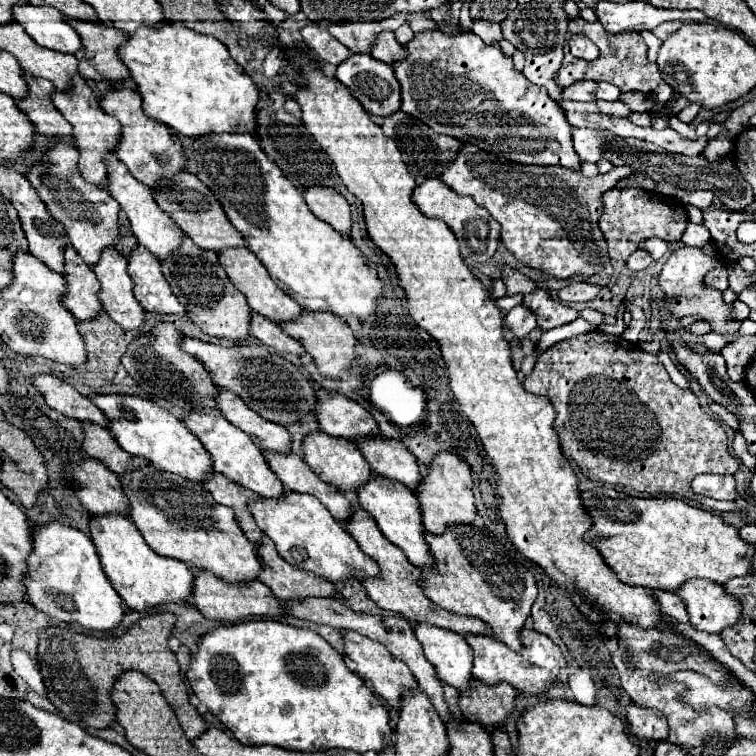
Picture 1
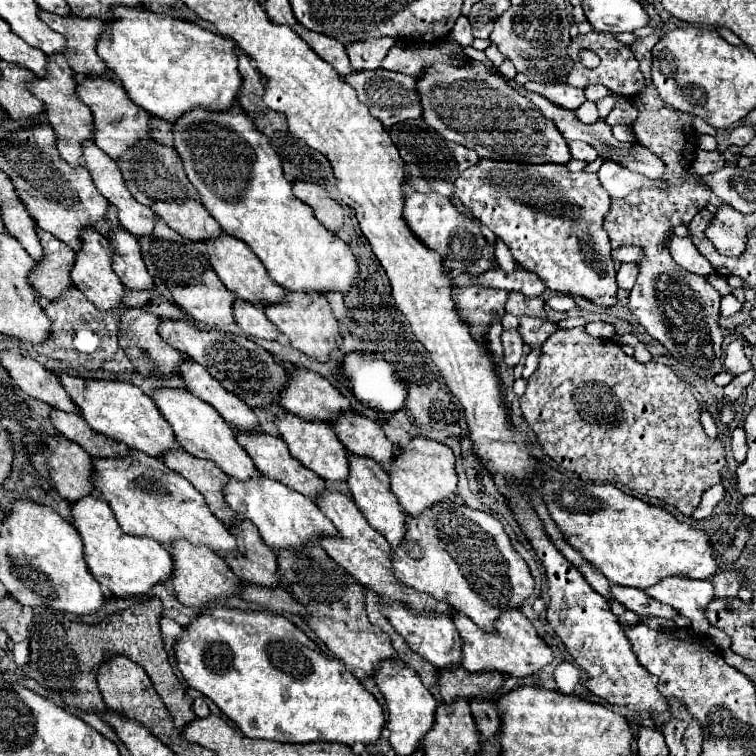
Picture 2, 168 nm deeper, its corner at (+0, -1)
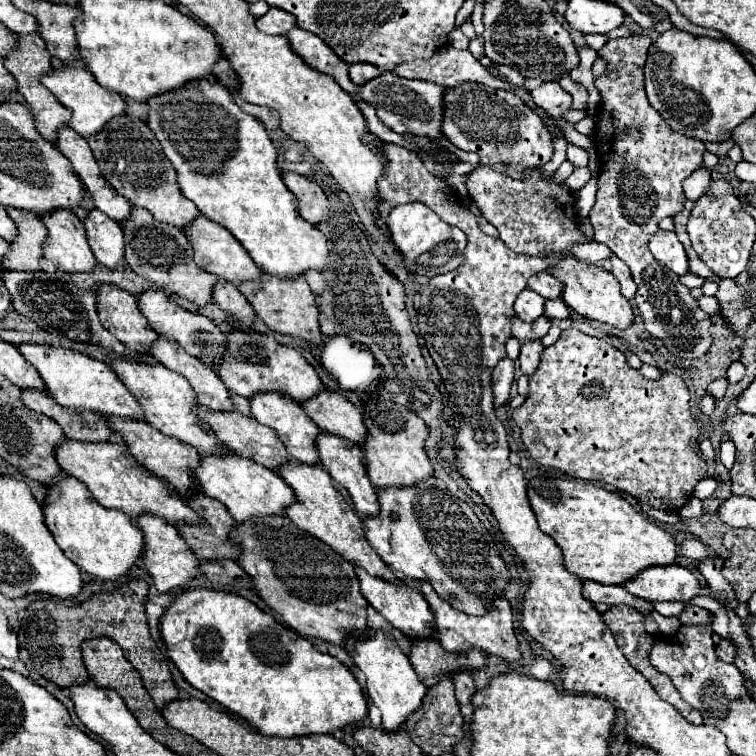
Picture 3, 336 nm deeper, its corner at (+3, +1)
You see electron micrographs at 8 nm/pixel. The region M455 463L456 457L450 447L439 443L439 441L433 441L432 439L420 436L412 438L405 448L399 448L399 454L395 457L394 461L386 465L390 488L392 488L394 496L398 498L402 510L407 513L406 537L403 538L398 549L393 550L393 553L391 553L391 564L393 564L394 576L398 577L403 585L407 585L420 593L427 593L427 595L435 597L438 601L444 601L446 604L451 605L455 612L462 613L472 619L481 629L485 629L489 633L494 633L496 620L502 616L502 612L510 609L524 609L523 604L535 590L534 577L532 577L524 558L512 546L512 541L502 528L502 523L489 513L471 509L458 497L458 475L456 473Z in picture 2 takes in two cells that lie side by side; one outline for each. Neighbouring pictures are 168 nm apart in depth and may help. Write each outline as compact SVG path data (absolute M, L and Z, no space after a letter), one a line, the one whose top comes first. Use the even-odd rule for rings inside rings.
M426 437L412 438L405 448L399 448L399 454L391 464L386 465L386 468L389 474L390 488L392 488L394 496L398 498L398 502L407 516L421 517L422 513L431 509L433 505L458 498L458 475L455 463L456 457L450 447Z
M458 497L455 500L433 505L421 517L406 518L406 537L398 549L391 553L394 576L408 587L420 593L427 593L438 601L451 605L455 612L462 613L480 626L494 633L496 620L502 612L510 609L524 609L523 604L535 590L534 577L524 558L516 552L512 541L502 528L502 523L489 513L471 509Z

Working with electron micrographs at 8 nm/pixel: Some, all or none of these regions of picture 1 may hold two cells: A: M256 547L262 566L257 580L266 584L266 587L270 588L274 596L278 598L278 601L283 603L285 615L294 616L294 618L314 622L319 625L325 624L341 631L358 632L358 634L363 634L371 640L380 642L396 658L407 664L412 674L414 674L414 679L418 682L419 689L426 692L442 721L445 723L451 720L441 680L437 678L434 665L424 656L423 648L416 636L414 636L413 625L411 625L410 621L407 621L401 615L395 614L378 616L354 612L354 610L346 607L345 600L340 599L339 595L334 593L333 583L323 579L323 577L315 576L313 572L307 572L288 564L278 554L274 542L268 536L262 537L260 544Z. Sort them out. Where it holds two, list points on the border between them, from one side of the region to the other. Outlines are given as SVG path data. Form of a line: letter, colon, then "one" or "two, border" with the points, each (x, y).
A: two, border (282, 602), (287, 599), (301, 599), (310, 596), (331, 596), (344, 603)

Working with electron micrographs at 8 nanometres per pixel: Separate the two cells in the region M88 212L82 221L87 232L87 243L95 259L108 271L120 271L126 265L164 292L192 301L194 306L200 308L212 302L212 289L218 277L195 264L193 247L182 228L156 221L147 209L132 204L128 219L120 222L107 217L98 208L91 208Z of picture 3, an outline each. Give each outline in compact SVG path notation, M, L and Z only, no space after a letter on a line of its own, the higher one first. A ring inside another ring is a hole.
M130 204L128 219L119 222L124 234L124 262L134 273L138 273L158 288L175 297L192 301L203 307L212 302L212 289L218 277L203 271L193 260L193 247L185 238L182 228L156 221L144 207Z
M91 208L82 221L87 232L87 243L99 264L108 271L122 270L124 262L124 234L118 221L103 214L98 208Z

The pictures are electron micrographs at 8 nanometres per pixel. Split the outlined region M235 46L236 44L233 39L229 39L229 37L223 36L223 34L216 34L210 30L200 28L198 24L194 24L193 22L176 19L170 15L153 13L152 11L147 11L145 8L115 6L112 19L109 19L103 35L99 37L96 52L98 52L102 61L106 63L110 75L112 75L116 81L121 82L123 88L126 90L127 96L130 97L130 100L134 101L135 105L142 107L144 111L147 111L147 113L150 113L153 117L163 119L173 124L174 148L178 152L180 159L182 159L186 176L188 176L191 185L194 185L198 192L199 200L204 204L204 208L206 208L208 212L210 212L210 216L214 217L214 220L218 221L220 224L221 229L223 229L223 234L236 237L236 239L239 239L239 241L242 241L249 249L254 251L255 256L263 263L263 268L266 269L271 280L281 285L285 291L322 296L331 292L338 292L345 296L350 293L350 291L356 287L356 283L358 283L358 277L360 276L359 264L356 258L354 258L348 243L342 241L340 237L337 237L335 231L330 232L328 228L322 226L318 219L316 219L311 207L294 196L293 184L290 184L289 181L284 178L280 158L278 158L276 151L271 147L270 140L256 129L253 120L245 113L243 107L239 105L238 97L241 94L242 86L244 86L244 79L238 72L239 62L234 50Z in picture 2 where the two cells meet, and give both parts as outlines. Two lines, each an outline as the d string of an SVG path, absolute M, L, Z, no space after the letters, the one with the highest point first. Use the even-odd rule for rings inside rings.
M115 6L112 19L109 19L103 35L99 37L96 52L106 63L110 75L121 82L135 105L142 107L153 117L174 124L190 110L223 112L238 103L244 79L238 72L235 46L233 39L200 28L193 22L153 13L145 8Z
M239 103L223 112L208 111L207 109L190 110L190 112L183 114L183 117L178 118L178 121L173 124L173 130L174 148L178 152L180 159L182 159L184 170L186 170L186 176L188 176L191 185L194 185L198 192L199 200L204 204L204 208L210 212L210 216L214 217L215 221L218 221L221 229L223 229L223 234L236 237L236 239L239 239L239 241L242 241L249 249L254 251L255 256L263 263L263 268L266 269L271 280L274 280L275 283L278 283L285 291L290 293L307 293L322 296L331 292L338 292L345 296L356 287L358 277L360 276L360 267L358 267L359 264L356 258L354 258L348 243L342 241L340 237L337 237L335 231L330 232L328 228L322 226L318 219L316 219L311 207L294 196L293 184L290 184L289 181L284 178L280 158L278 158L276 151L271 147L270 140L256 129L253 120L245 113Z

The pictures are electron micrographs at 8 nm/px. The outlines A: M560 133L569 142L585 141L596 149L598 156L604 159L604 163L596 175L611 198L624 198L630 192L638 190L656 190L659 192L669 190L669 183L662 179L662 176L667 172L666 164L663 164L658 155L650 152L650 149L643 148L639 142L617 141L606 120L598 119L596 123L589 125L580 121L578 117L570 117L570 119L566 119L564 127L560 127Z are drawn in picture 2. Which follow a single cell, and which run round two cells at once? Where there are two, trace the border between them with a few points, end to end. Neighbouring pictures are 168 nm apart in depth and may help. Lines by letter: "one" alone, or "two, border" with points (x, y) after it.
A: two, border (604, 160), (612, 160), (624, 168), (640, 172), (649, 178), (661, 178)

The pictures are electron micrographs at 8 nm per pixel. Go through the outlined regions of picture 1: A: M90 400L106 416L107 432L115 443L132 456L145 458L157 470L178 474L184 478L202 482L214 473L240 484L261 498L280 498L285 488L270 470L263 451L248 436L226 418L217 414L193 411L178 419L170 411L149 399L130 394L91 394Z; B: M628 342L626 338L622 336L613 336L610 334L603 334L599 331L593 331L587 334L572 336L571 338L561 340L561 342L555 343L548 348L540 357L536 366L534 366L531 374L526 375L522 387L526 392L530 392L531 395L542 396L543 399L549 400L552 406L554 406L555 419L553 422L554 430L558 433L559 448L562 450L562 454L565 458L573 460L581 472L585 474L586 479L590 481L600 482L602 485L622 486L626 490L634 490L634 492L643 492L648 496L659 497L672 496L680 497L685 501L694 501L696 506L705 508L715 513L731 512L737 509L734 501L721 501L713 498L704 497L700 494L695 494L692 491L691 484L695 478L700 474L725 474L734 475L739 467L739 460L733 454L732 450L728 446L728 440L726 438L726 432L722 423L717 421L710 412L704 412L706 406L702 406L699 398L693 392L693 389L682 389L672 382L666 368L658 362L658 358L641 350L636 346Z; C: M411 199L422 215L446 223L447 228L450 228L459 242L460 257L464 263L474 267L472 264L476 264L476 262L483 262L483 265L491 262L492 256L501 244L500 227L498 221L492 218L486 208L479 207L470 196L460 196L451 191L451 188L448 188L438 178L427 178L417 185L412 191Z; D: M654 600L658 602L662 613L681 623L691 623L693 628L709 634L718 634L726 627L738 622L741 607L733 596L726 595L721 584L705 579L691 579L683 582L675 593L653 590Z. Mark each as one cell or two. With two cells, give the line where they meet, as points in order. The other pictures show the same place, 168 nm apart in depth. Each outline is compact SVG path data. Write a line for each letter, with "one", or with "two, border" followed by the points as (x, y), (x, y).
A: two, border (182, 419), (181, 422), (209, 455), (215, 472)
B: one
C: one
D: two, border (674, 594), (685, 606), (689, 622)

